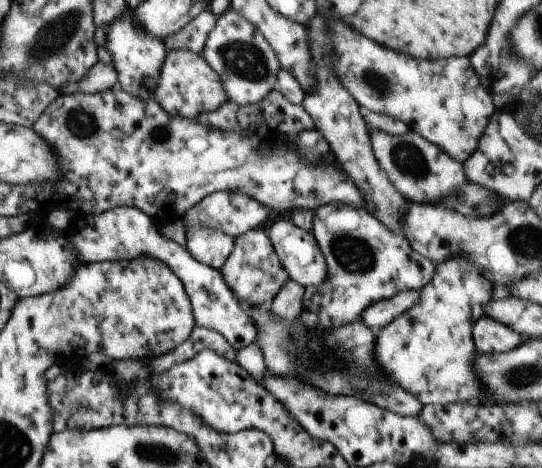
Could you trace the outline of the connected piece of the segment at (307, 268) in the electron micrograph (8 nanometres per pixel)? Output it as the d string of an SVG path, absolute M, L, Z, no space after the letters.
M281 219L270 227L268 237L290 280L305 289L324 283L328 267L324 265L324 255L311 231L304 231L294 222Z

